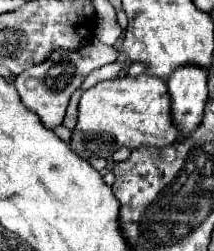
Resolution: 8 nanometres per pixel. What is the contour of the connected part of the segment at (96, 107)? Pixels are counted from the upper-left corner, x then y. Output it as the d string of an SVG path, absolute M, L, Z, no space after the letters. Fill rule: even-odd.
M129 74L115 80L99 82L81 94L77 126L71 136L71 150L89 160L91 156L109 158L121 146L169 146L177 140L177 130L171 124L171 102L167 84L155 76L141 74L131 78Z

